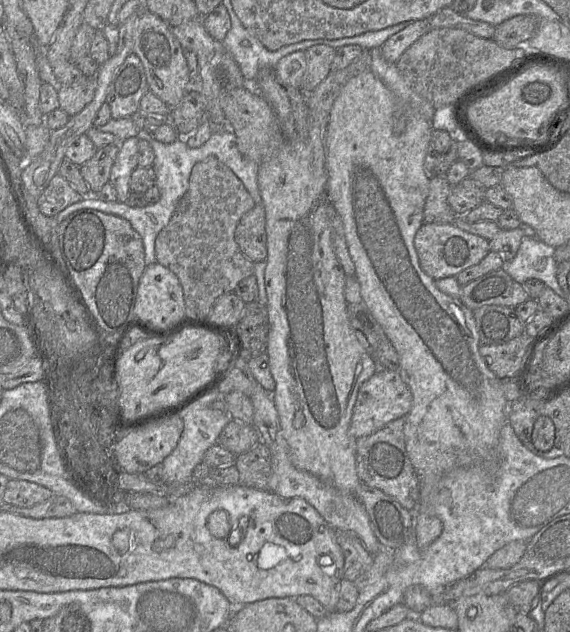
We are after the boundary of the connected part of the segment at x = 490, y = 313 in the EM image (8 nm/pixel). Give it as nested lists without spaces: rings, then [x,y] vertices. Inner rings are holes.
[[[487,305],[473,310],[480,343],[483,345],[505,344],[525,333],[523,323],[515,307]]]

